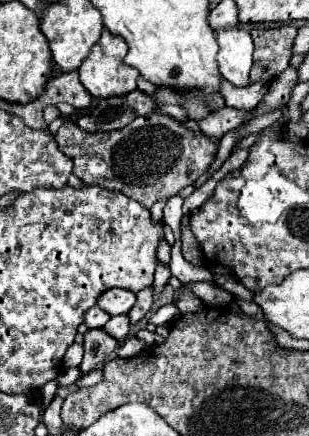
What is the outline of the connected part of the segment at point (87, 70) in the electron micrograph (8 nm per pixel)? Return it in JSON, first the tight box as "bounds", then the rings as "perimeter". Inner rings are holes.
{"bounds":[79,30,137,98],"perimeter":[[[103,30],[101,40],[95,44],[93,52],[87,56],[87,60],[83,60],[81,68],[79,68],[79,76],[81,76],[81,84],[87,88],[87,92],[95,98],[113,98],[113,96],[125,96],[129,92],[133,92],[137,88],[137,70],[135,68],[127,68],[123,64],[123,58],[127,54],[127,42],[123,38],[111,36],[109,30]]]}

